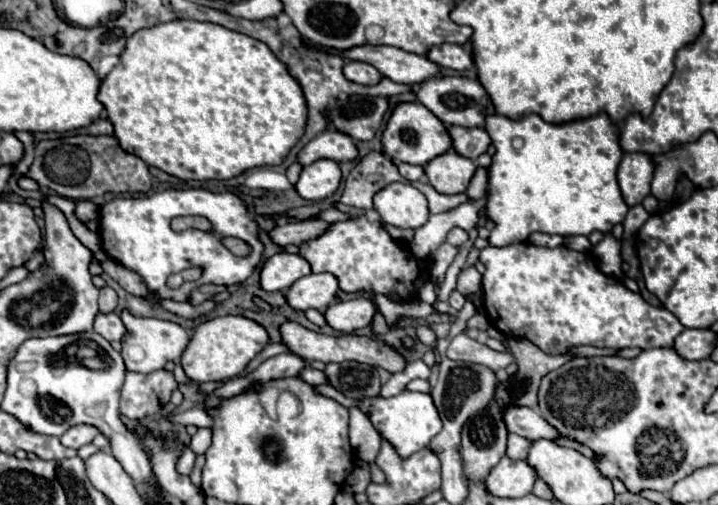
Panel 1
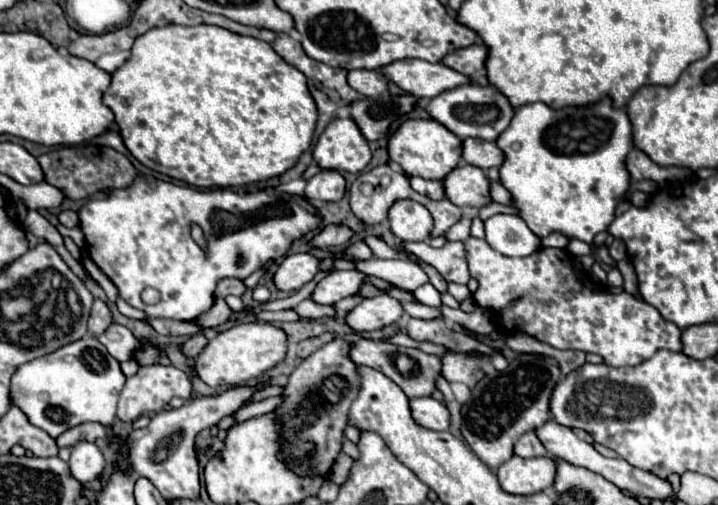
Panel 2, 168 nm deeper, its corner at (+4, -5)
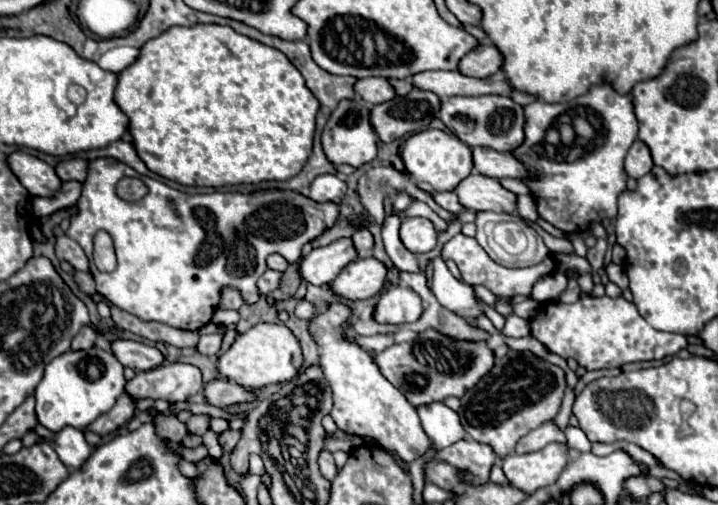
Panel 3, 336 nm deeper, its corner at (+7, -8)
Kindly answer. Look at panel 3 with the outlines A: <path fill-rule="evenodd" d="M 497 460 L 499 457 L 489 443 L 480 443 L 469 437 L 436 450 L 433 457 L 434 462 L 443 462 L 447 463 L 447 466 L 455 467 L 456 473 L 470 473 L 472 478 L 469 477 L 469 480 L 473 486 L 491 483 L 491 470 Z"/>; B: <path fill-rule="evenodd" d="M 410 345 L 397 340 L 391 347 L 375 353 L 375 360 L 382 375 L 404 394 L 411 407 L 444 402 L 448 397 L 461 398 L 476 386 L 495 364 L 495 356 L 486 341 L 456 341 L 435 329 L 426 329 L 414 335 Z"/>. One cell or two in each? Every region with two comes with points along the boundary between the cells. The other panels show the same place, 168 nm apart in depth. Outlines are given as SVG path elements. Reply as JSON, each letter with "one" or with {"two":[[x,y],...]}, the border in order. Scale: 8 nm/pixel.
{"A":"one","B":"one"}

